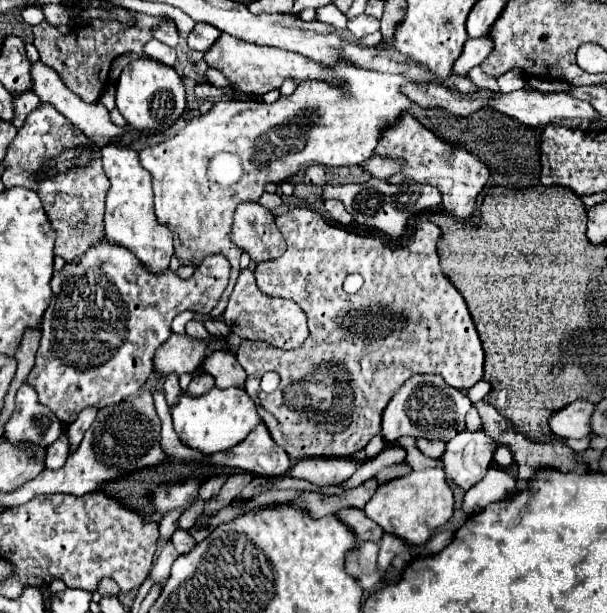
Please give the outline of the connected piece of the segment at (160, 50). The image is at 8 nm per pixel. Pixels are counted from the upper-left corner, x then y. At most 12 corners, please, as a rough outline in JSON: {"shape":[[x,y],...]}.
{"shape":[[152,38],[144,56],[174,66],[176,50]]}

